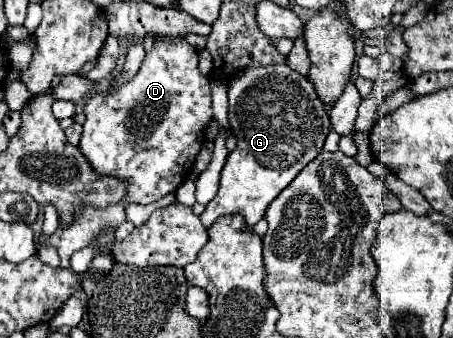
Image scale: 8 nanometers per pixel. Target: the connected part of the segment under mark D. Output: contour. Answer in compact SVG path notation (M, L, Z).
M158 38L152 46L152 50L146 54L140 70L136 76L112 90L96 92L92 94L86 104L84 104L84 132L80 140L80 150L86 154L90 160L92 168L98 174L108 174L116 178L124 178L130 182L126 198L118 206L108 206L106 210L80 210L80 218L68 230L56 230L52 236L40 234L38 242L50 242L58 248L60 254L60 266L66 268L70 262L70 256L76 250L86 248L90 242L94 242L100 234L102 228L106 226L120 226L126 216L124 216L124 204L126 202L138 202L138 204L150 204L166 196L168 192L176 190L180 182L184 180L184 174L192 168L196 154L202 148L202 136L204 128L212 120L212 96L210 96L210 78L204 76L198 70L198 50L190 46L184 38Z

